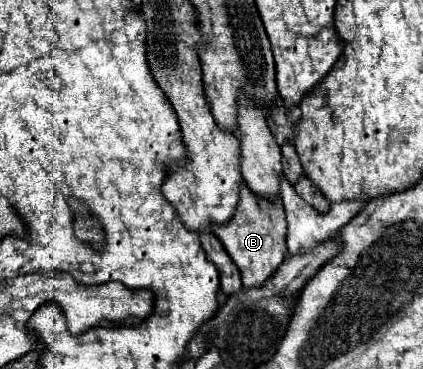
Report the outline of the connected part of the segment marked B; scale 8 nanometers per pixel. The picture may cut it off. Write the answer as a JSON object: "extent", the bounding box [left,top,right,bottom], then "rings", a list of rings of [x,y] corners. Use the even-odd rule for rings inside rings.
{"extent":[215,183,287,287],"rings":[[[245,183],[241,185],[239,195],[241,197],[235,209],[235,217],[231,217],[227,225],[219,225],[219,229],[215,229],[215,235],[221,239],[229,257],[239,267],[243,277],[243,287],[257,287],[267,277],[271,277],[275,269],[279,269],[279,265],[285,261],[287,221],[281,201],[263,201],[263,197],[255,197],[255,193],[251,193]]]}

